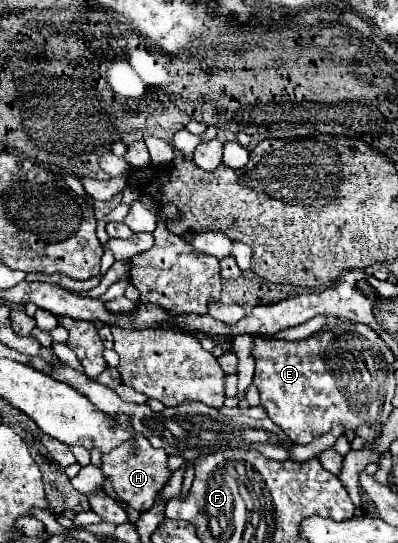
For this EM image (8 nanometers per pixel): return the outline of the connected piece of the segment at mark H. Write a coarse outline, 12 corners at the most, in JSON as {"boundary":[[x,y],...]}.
{"boundary":[[110,415],[132,441],[102,455],[116,495],[140,513],[170,481],[168,455]]}

